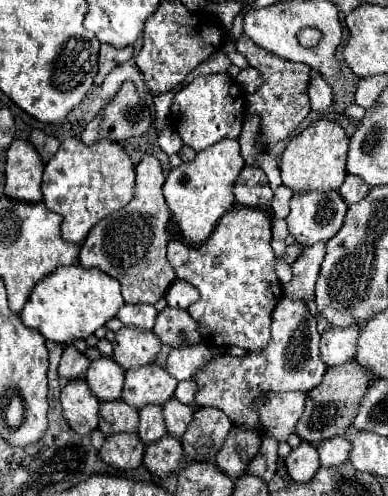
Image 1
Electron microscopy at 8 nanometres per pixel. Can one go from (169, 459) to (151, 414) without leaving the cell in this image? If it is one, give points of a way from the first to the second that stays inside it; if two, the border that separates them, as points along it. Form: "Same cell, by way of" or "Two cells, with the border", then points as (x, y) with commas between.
Two cells, with the border (146, 445), (151, 444), (151, 442), (156, 442), (157, 440), (159, 440), (159, 438), (166, 436), (168, 433)

